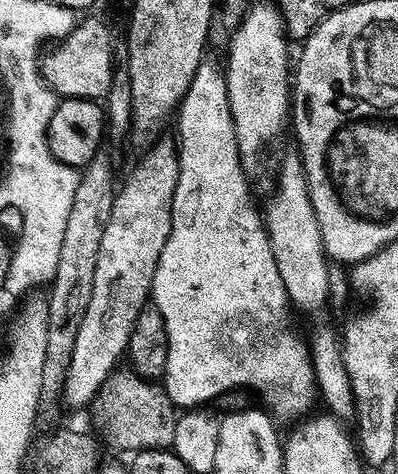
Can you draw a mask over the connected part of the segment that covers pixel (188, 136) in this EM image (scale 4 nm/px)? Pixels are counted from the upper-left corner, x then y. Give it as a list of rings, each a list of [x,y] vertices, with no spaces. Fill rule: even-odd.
[[[210,60],[202,61],[196,68],[196,76],[192,76],[192,84],[188,88],[188,92],[182,97],[182,104],[176,111],[176,122],[178,118],[178,134],[176,133],[176,145],[178,148],[178,179],[176,180],[176,196],[174,197],[174,203],[172,204],[172,232],[168,236],[168,244],[164,244],[164,252],[160,252],[160,260],[158,261],[158,267],[154,273],[154,285],[152,287],[152,302],[160,308],[160,316],[164,316],[164,328],[168,328],[168,364],[166,365],[166,372],[164,375],[164,389],[166,395],[178,408],[198,408],[203,404],[213,403],[214,398],[220,396],[221,393],[228,392],[229,390],[237,390],[239,388],[245,388],[246,390],[257,393],[262,397],[261,405],[265,407],[267,411],[275,419],[281,420],[281,418],[294,418],[293,420],[301,419],[303,416],[309,415],[311,411],[315,409],[314,401],[319,401],[320,395],[318,392],[318,382],[314,378],[314,364],[310,361],[310,348],[305,341],[298,339],[296,335],[289,334],[286,331],[286,306],[288,307],[288,299],[286,297],[286,289],[284,288],[284,280],[280,280],[280,272],[276,268],[276,260],[272,256],[272,248],[270,247],[270,238],[266,235],[264,229],[264,220],[254,208],[254,202],[250,199],[250,186],[248,181],[248,175],[242,168],[242,156],[238,153],[238,145],[236,144],[236,132],[234,131],[234,121],[230,115],[230,105],[228,104],[228,88],[226,87],[226,75],[223,67],[218,66]]]

